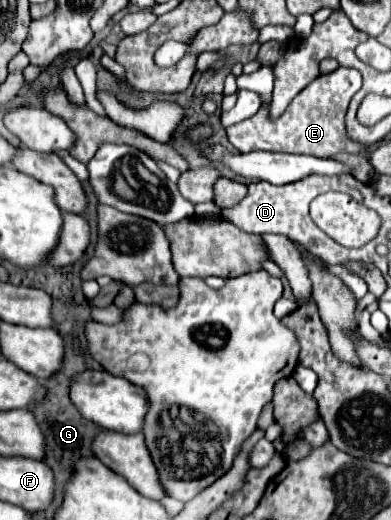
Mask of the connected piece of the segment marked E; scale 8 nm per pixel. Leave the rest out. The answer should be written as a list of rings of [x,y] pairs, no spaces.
[[[339,67],[329,75],[319,75],[307,85],[277,119],[269,119],[269,107],[261,107],[253,117],[227,129],[227,139],[241,153],[249,151],[273,151],[273,153],[301,153],[315,157],[331,157],[339,151],[359,153],[369,145],[359,145],[345,137],[345,113],[351,97],[361,89],[361,73],[357,69]]]

